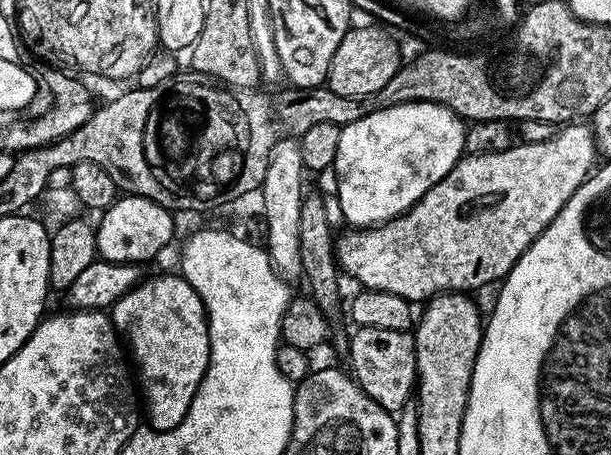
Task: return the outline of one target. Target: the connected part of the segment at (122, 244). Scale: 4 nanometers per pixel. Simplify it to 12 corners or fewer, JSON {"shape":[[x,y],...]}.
{"shape":[[123,195],[95,225],[98,256],[153,260],[175,221],[149,197]]}

